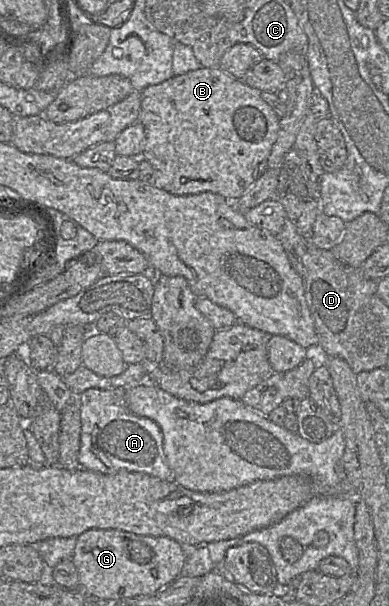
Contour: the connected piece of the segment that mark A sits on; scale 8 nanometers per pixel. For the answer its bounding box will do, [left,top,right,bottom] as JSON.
[79,388,174,482]

